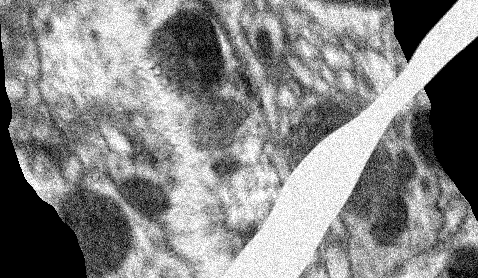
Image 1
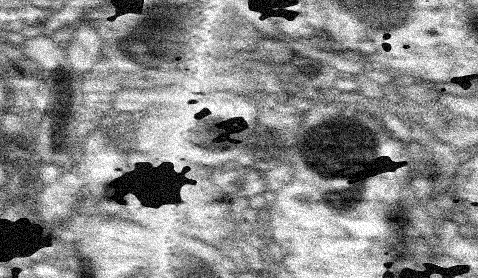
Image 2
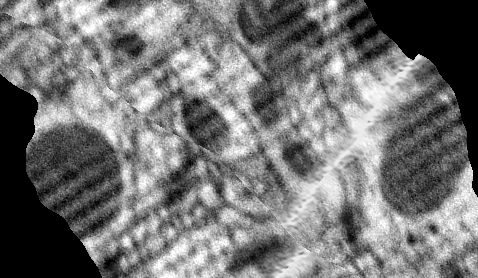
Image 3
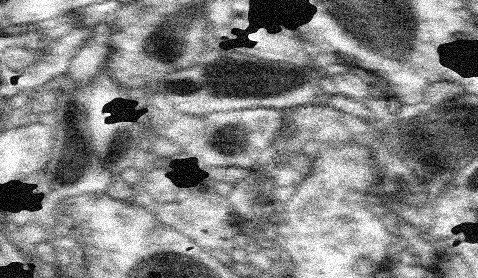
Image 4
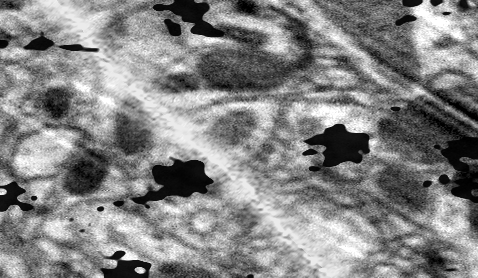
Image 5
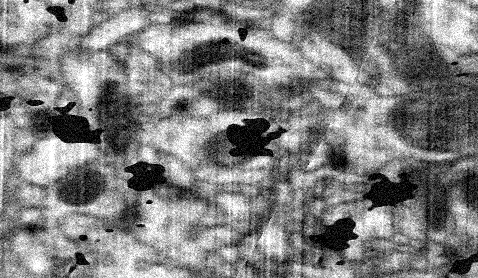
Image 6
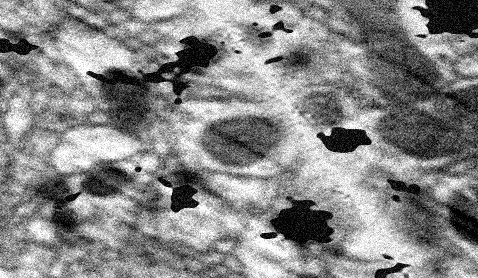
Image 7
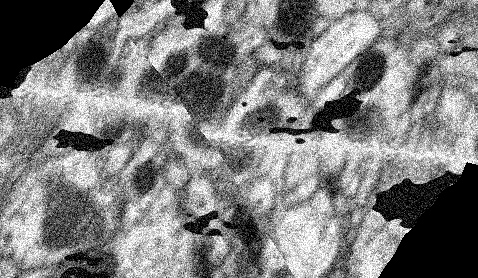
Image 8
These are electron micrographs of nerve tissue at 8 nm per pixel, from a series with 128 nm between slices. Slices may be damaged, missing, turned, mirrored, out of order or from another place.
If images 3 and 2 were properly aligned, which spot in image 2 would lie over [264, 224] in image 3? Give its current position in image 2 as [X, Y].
[308, 148]

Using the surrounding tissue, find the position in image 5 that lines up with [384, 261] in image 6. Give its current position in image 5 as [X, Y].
[369, 273]

